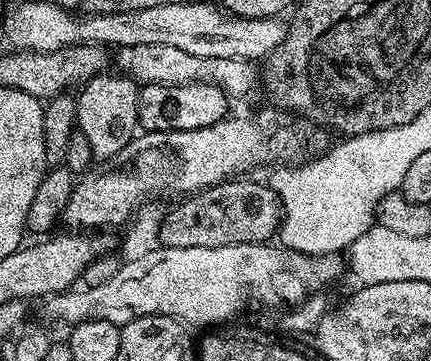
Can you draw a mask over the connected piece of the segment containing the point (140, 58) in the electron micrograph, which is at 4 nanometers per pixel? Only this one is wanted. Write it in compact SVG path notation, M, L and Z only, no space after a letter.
M169 44L120 46L117 54L119 54L118 69L143 86L153 84L180 86L190 82L208 82L221 87L224 94L235 99L245 97L254 86L258 87L261 82L261 74L256 63L245 58L202 58L193 56L182 48L169 48Z

